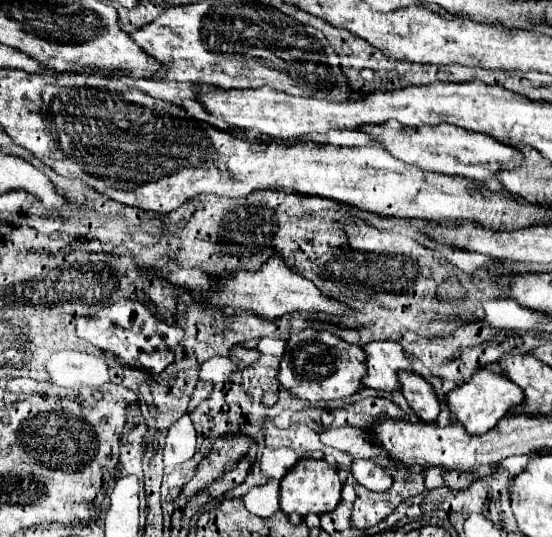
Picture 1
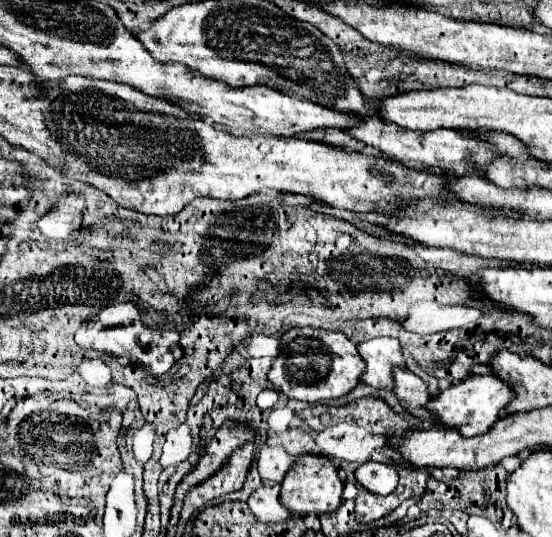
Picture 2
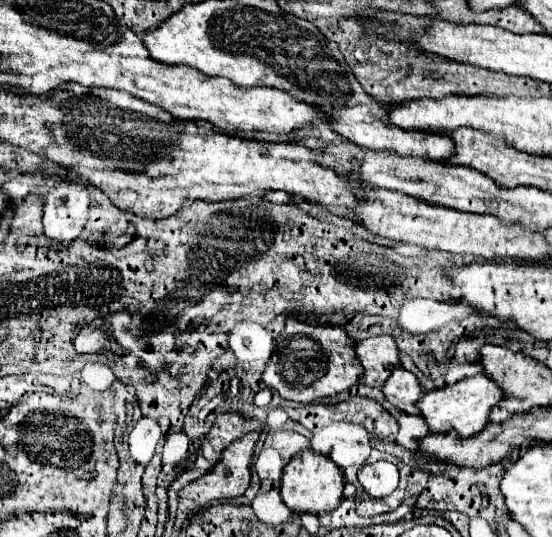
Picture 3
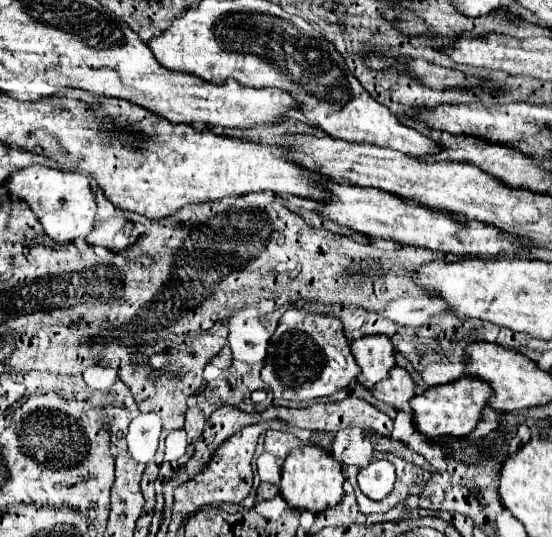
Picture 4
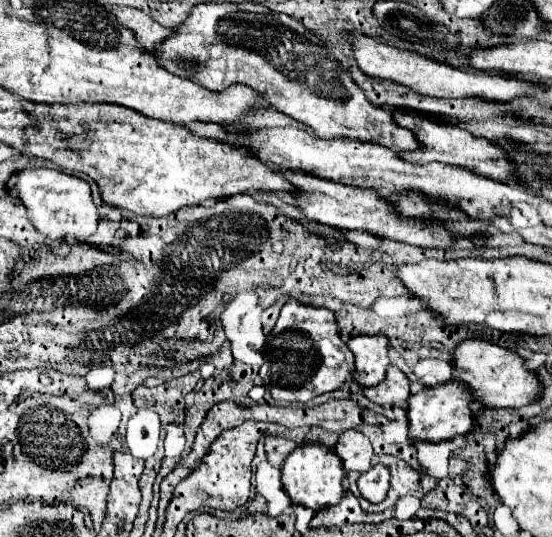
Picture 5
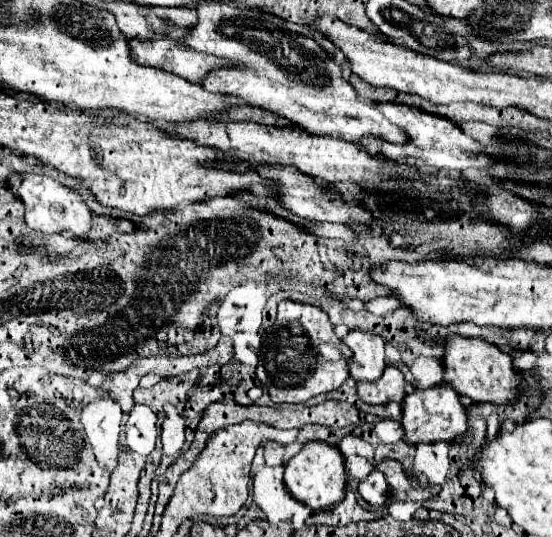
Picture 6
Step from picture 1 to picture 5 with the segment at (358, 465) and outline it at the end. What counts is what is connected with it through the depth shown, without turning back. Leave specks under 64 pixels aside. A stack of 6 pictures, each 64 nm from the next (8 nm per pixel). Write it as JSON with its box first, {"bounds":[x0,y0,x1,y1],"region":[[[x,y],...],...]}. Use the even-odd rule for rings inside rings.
{"bounds":[358,464,390,502],"region":[[[382,464],[378,466],[372,466],[368,470],[368,474],[362,474],[358,478],[358,490],[360,490],[360,496],[366,498],[368,502],[382,502],[386,498],[386,492],[390,488],[390,472],[388,468],[384,468]]]}

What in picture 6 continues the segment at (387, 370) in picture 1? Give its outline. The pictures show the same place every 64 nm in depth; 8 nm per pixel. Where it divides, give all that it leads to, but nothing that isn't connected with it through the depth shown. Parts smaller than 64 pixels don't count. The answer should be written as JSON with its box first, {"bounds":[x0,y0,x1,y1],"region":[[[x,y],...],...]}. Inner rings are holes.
{"bounds":[342,330,386,382],"region":[[[352,330],[352,332],[348,332],[348,336],[342,338],[342,342],[352,350],[350,376],[354,380],[376,382],[386,368],[382,336]]]}

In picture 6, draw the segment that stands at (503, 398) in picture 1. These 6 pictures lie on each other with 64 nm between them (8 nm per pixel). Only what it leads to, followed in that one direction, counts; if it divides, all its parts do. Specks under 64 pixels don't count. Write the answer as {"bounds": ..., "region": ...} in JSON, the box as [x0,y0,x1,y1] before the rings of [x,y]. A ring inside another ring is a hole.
{"bounds":[402,384,468,444],"region":[[[440,384],[428,390],[414,390],[404,398],[402,404],[402,428],[406,444],[434,444],[434,442],[452,442],[456,436],[464,434],[468,428],[466,410],[460,404],[460,396],[448,388],[448,384]]]}

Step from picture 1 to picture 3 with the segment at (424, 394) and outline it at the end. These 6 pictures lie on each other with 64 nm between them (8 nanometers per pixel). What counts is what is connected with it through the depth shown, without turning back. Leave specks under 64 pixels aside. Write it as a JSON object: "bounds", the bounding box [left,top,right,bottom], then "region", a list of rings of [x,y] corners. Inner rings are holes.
{"bounds":[382,368,424,414],"region":[[[394,368],[390,378],[382,386],[384,398],[406,414],[420,414],[414,404],[422,396],[422,392],[424,390],[420,388],[416,376],[404,368]]]}

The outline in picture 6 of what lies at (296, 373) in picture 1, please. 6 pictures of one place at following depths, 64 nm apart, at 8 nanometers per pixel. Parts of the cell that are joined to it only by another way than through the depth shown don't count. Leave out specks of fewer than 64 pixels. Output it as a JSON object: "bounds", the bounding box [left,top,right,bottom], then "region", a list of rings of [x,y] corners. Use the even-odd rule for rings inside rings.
{"bounds":[256,300,350,404],"region":[[[282,300],[276,322],[264,332],[258,350],[256,376],[276,404],[300,404],[312,396],[332,392],[350,376],[350,352],[334,334],[328,314],[316,306]]]}

